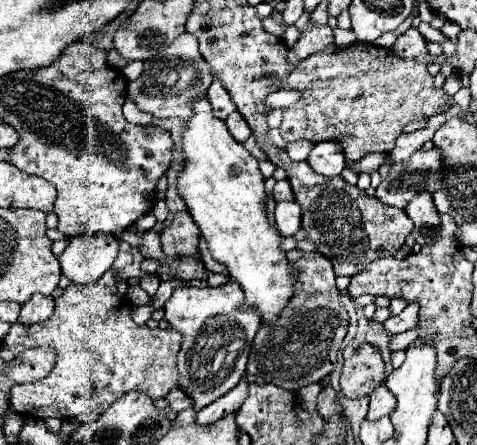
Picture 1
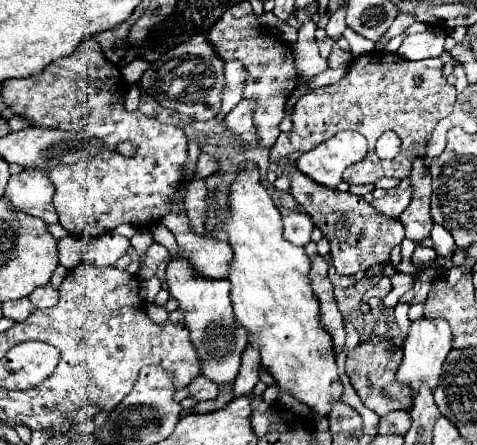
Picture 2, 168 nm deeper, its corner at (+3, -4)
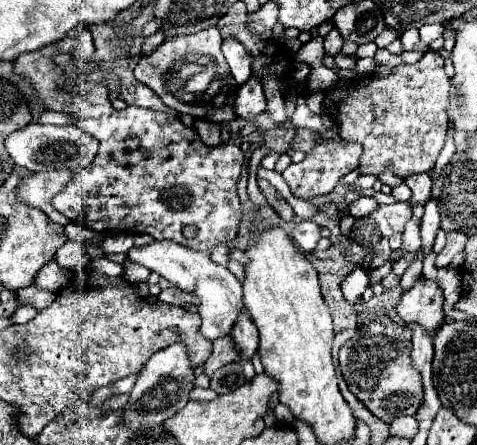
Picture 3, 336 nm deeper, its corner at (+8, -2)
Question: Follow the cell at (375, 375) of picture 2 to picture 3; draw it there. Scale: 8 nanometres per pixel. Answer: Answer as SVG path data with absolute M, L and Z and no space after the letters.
M386 317L364 325L362 331L358 329L356 335L340 349L340 369L348 389L368 407L374 417L382 419L384 423L392 423L392 419L400 415L414 415L420 401L424 401L424 397L418 397L422 391L422 377L412 367L410 351L412 331L406 325L398 325Z

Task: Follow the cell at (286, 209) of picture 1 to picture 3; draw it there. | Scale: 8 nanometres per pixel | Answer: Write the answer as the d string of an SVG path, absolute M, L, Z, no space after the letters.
M300 221L294 229L294 241L298 243L300 249L304 251L314 251L318 241L320 241L320 225L314 221Z

